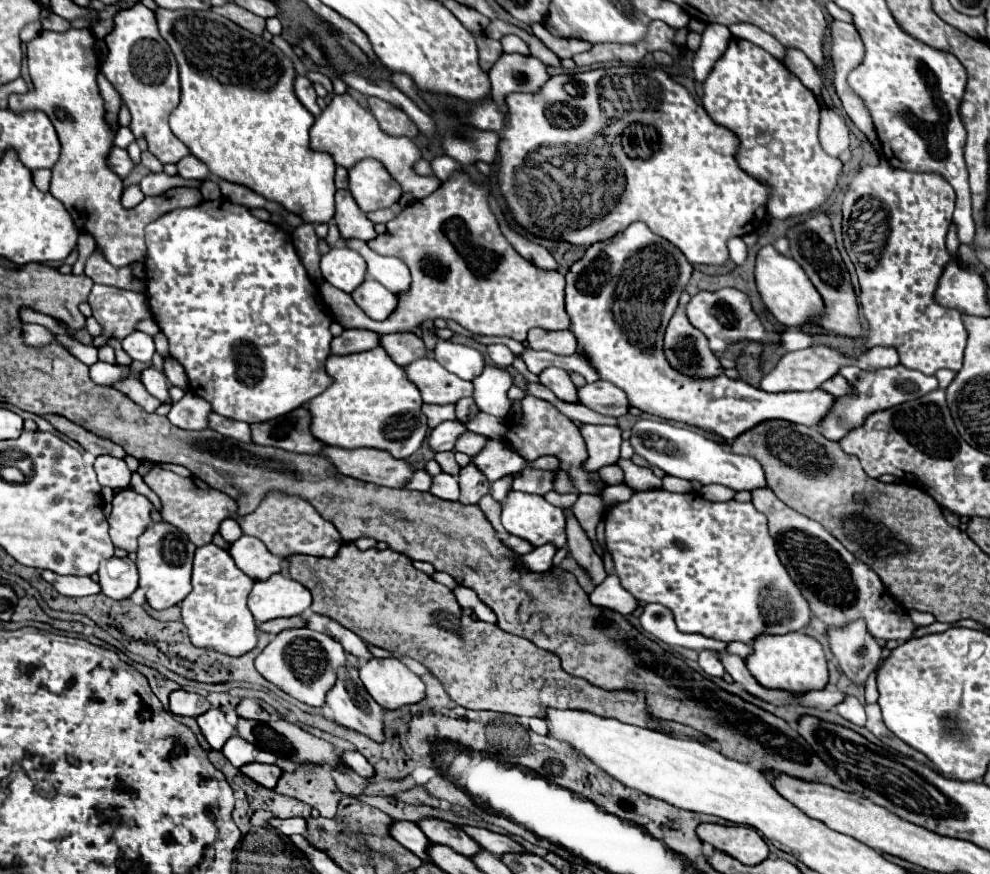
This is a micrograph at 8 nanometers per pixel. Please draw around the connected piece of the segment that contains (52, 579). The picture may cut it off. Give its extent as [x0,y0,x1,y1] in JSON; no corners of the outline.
[41,571,99,597]

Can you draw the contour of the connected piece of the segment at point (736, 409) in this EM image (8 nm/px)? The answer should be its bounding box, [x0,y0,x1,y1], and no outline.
[565,223,835,441]

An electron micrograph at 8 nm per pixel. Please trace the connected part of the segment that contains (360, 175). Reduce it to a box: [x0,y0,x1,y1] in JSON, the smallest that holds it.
[349,159,403,213]

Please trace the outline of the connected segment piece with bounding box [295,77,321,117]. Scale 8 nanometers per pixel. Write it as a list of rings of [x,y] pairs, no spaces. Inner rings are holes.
[[[297,77],[297,79],[295,79],[295,95],[299,97],[299,101],[301,101],[315,117],[321,115],[321,109],[319,109],[317,103],[315,103],[317,95],[315,95],[313,83],[311,83],[307,77]]]

